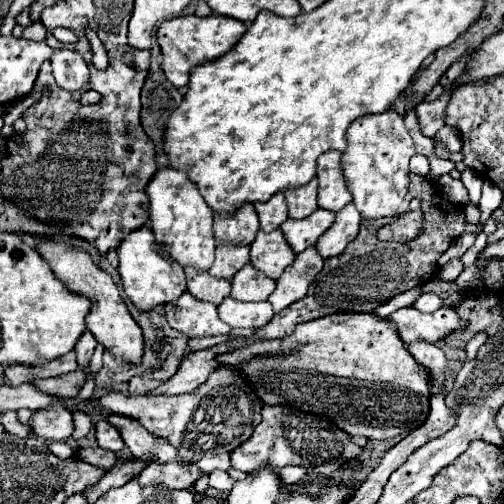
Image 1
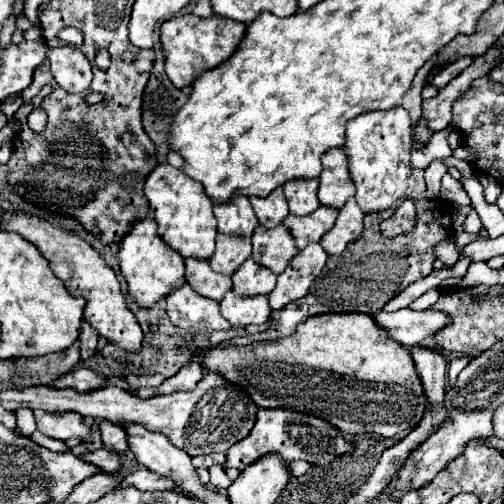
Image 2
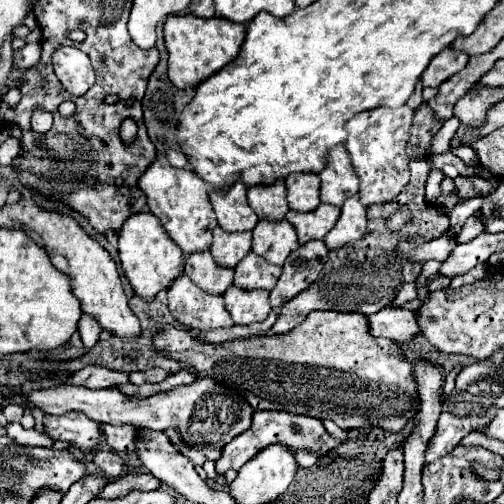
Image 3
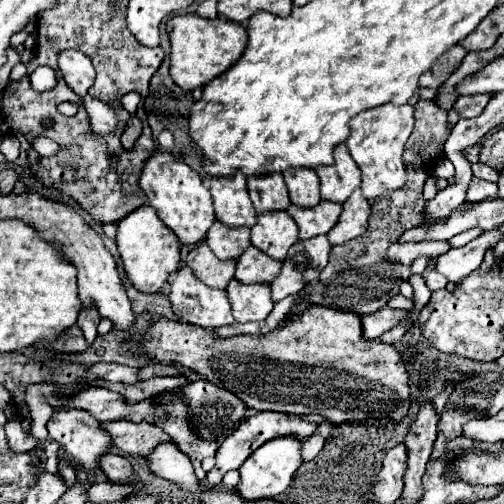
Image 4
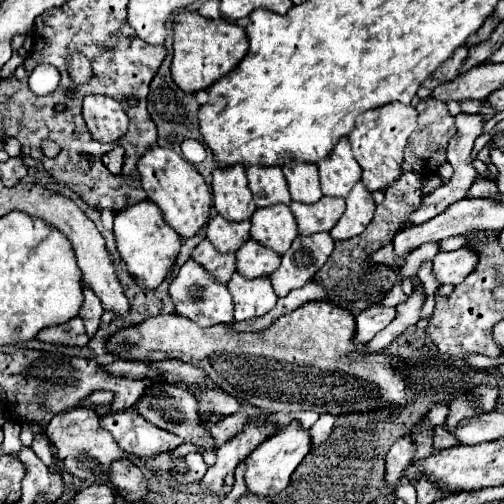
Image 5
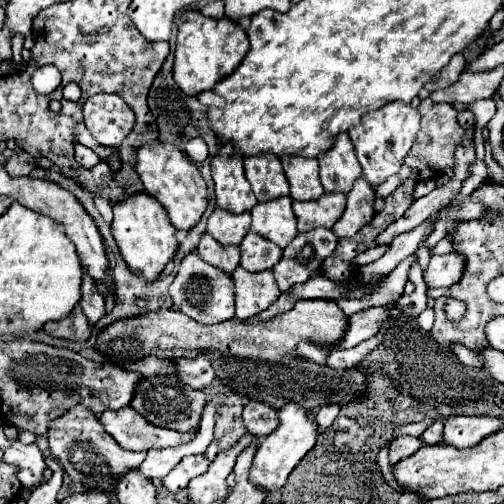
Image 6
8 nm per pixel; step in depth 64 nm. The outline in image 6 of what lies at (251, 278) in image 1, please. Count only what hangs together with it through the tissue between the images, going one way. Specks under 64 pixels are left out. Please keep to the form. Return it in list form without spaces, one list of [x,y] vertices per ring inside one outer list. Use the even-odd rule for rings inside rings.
[[[248,232],[248,236],[240,244],[240,266],[248,272],[264,272],[274,268],[282,256],[282,250],[264,240],[262,236]]]

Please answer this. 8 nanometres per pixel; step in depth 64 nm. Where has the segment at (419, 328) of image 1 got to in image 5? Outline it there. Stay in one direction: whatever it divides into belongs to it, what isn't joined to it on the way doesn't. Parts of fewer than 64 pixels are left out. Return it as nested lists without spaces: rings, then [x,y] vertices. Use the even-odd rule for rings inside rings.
[[[372,306],[356,316],[356,336],[354,342],[366,344],[370,342],[380,330],[384,330],[396,318],[396,308],[386,306]]]

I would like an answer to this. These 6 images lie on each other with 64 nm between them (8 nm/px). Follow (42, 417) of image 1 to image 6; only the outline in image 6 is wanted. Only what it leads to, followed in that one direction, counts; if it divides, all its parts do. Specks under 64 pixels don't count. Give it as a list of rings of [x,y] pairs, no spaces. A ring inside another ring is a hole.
[[[80,404],[70,408],[64,416],[60,416],[60,420],[52,420],[48,428],[48,442],[50,454],[62,464],[64,472],[72,480],[96,490],[110,490],[116,484],[118,474],[138,468],[146,458],[144,452],[128,452],[120,448],[118,442],[104,430],[96,414],[88,412],[88,408]]]

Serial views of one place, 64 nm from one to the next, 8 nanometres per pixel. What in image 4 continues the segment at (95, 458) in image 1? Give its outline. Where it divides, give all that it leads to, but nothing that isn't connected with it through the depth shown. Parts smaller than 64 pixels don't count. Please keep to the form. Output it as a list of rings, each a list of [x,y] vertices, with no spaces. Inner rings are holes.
[[[118,454],[104,456],[104,460],[100,460],[100,468],[108,476],[110,482],[128,482],[134,478],[134,470],[130,462]]]

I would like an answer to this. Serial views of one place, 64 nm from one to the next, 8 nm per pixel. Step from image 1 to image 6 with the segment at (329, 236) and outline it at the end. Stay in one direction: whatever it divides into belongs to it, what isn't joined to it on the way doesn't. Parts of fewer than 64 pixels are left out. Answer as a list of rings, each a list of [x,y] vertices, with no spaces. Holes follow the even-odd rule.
[[[358,178],[354,182],[354,188],[348,192],[348,204],[344,214],[340,216],[340,220],[332,226],[332,232],[338,238],[350,238],[356,232],[360,232],[360,228],[364,228],[372,216],[374,216],[374,190],[372,186],[368,186],[366,180]]]

